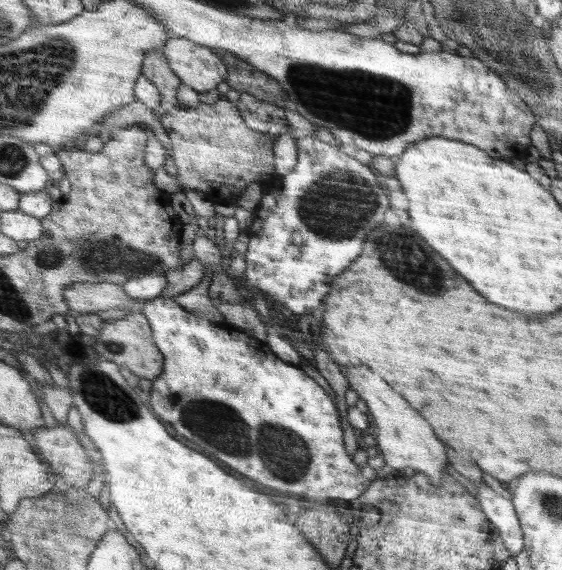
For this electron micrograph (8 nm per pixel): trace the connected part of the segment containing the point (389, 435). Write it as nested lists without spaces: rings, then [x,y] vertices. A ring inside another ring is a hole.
[[[350,365],[350,369],[342,367],[342,371],[350,381],[350,387],[358,391],[358,395],[364,399],[366,407],[370,409],[368,415],[372,418],[375,430],[376,448],[384,459],[387,459],[387,464],[398,471],[405,467],[412,467],[416,473],[426,474],[432,483],[438,486],[447,471],[446,451],[444,445],[432,433],[428,421],[416,409],[412,409],[406,403],[406,399],[398,395],[378,373],[372,373],[372,369],[364,365]]]

